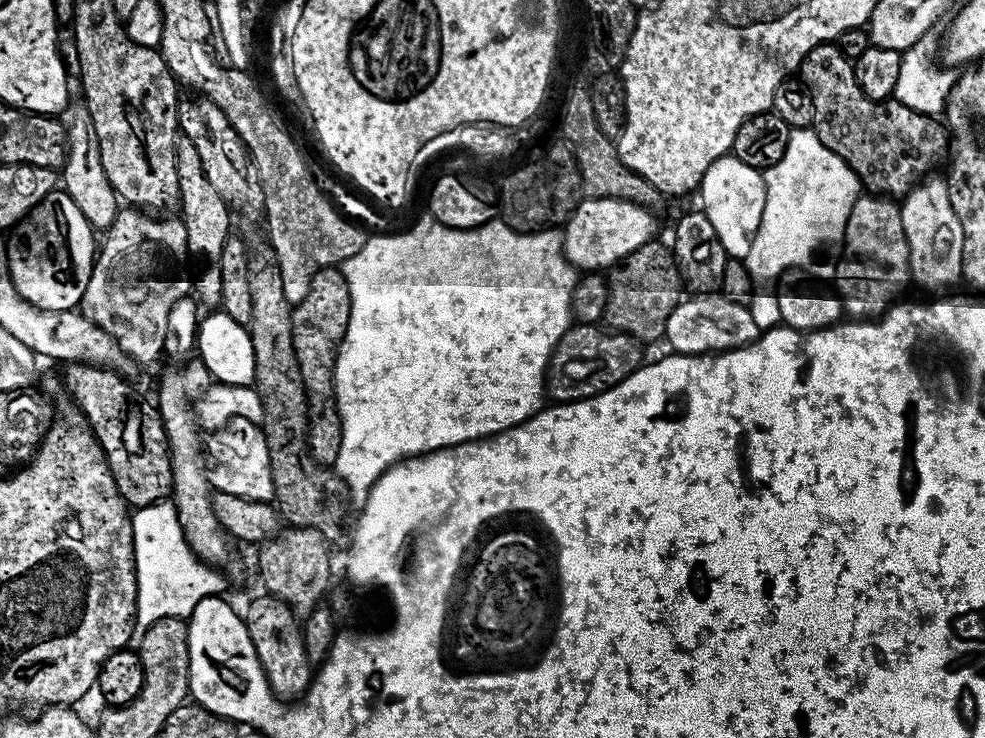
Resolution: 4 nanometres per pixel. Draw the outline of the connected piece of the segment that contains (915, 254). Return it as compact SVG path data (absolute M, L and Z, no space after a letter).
M943 175L928 176L921 184L913 183L909 187L906 195L903 197L900 204L900 230L904 234L904 240L908 243L908 266L910 269L910 276L913 281L917 280L924 288L944 288L947 284L952 284L957 279L958 281L964 274L964 231L962 230L962 222L958 218L958 214L952 205L952 195L948 193L948 182Z

